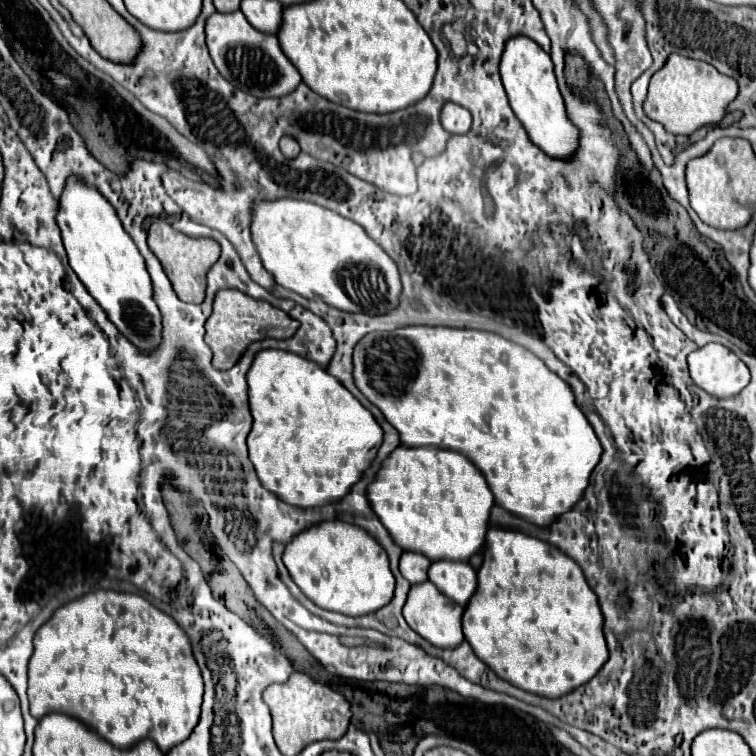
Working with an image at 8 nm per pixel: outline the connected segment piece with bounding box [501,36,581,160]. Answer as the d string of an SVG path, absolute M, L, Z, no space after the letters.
M525 36L511 38L501 58L501 76L509 104L517 120L525 128L529 140L555 160L571 160L579 150L581 134L579 128L569 120L549 54Z

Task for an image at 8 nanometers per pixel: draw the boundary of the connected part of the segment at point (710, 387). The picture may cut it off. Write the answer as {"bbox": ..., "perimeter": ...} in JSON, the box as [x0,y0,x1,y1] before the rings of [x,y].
{"bbox":[687,344,749,398],"perimeter":[[[705,344],[687,356],[693,382],[717,398],[731,398],[749,384],[749,368],[723,344]]]}

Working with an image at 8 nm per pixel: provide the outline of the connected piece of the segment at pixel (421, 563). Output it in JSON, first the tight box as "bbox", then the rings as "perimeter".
{"bbox":[399,552,431,584],"perimeter":[[[403,552],[399,558],[399,570],[403,578],[407,578],[411,584],[425,582],[429,566],[431,560],[427,560],[427,556],[421,556],[419,552]]]}

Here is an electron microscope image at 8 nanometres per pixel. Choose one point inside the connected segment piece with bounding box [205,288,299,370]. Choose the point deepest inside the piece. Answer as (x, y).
(237, 320)

